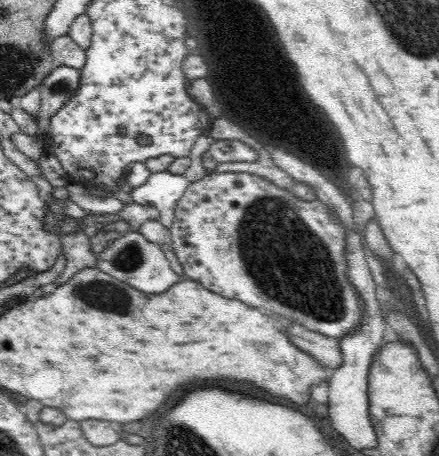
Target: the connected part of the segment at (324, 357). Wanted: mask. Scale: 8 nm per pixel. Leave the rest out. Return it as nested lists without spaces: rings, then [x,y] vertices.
[[[290,322],[288,334],[291,335],[292,341],[296,342],[296,345],[310,351],[328,369],[334,368],[342,362],[336,338],[306,329],[295,322]]]

